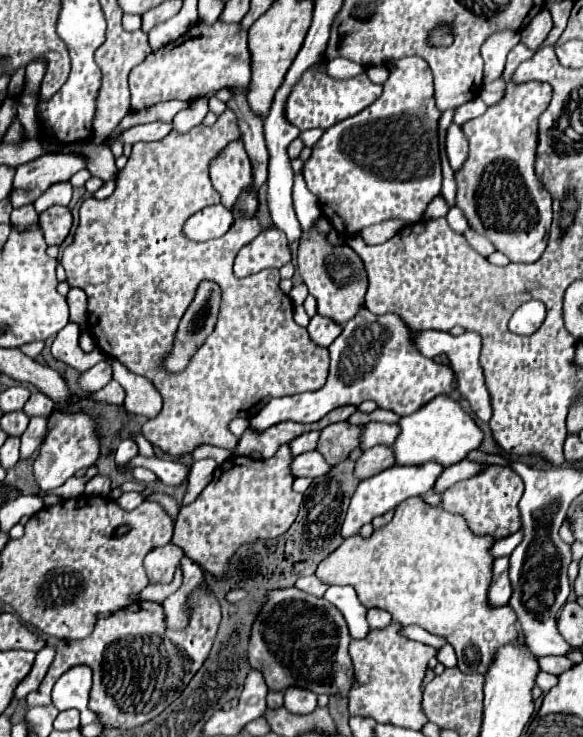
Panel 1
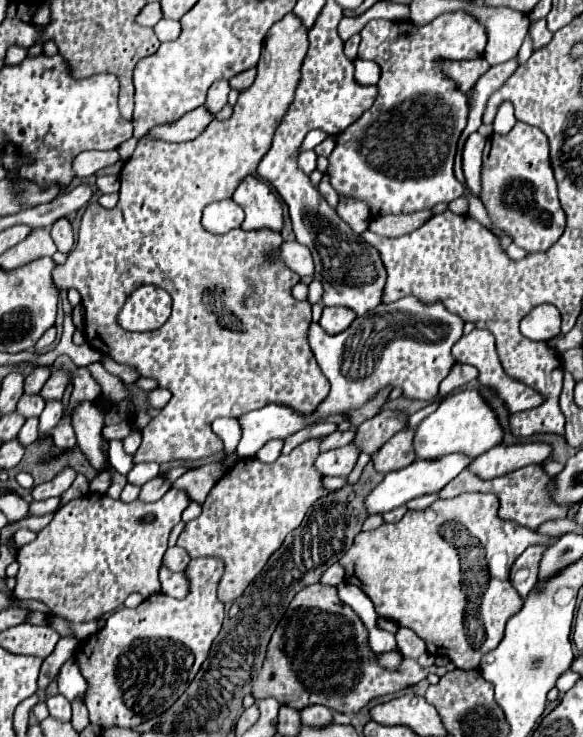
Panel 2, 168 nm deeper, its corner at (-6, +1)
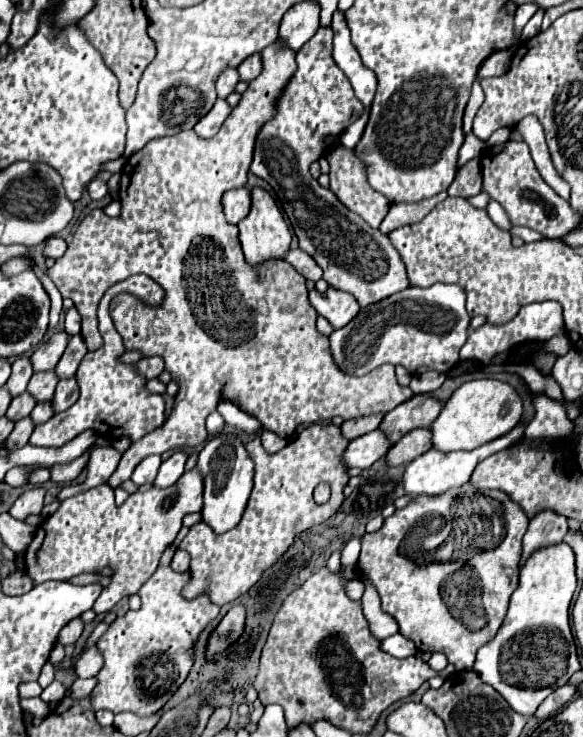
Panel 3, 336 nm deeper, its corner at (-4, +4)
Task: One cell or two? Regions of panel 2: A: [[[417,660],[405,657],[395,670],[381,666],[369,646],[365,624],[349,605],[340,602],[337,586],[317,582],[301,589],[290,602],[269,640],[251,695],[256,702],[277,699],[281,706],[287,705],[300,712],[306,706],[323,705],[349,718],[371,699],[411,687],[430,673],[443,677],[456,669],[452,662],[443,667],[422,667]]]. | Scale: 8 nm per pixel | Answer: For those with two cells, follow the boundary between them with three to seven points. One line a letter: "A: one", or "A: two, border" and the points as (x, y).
A: one

